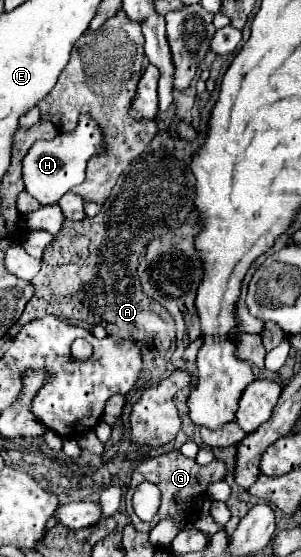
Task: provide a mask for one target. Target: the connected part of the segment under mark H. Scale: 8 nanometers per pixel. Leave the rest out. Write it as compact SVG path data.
M80 116L78 128L72 134L60 132L54 140L38 140L30 152L24 158L24 168L22 168L22 178L26 184L26 190L42 204L56 204L66 192L70 192L74 186L84 182L84 172L88 158L94 154L104 152L104 144L100 140L100 130L92 118Z

